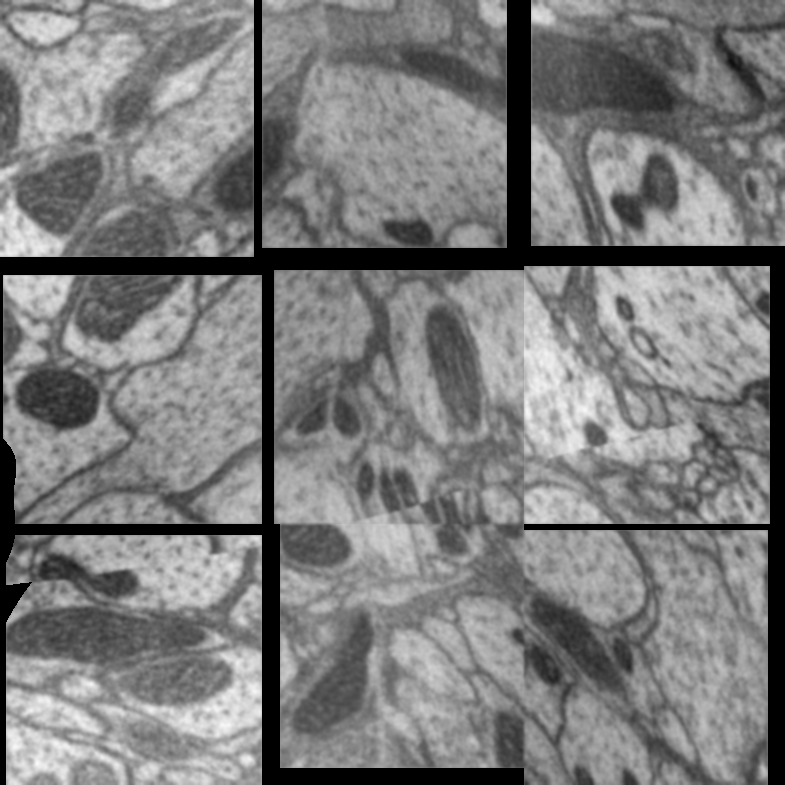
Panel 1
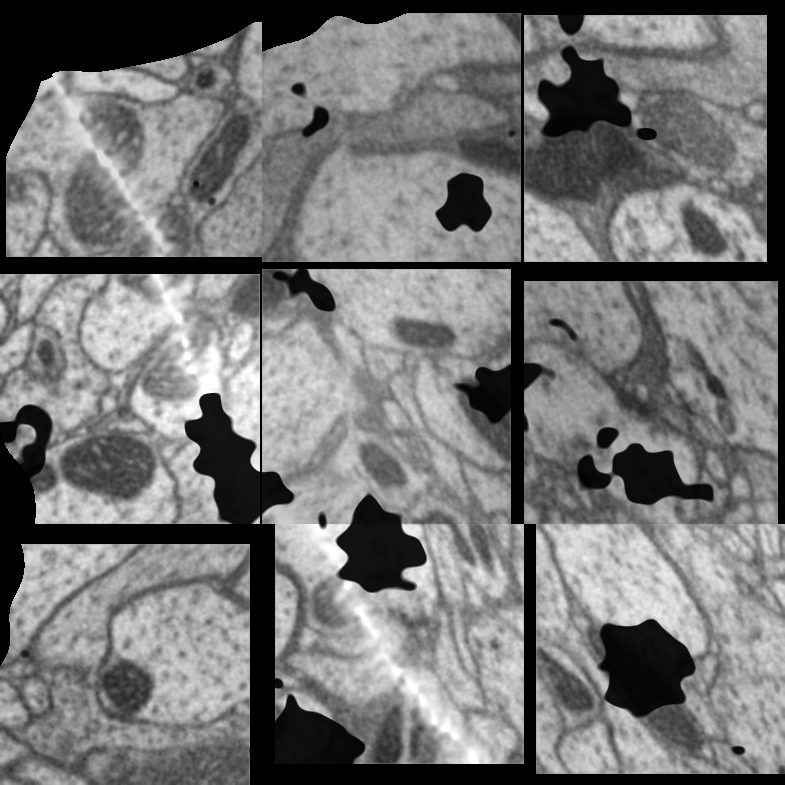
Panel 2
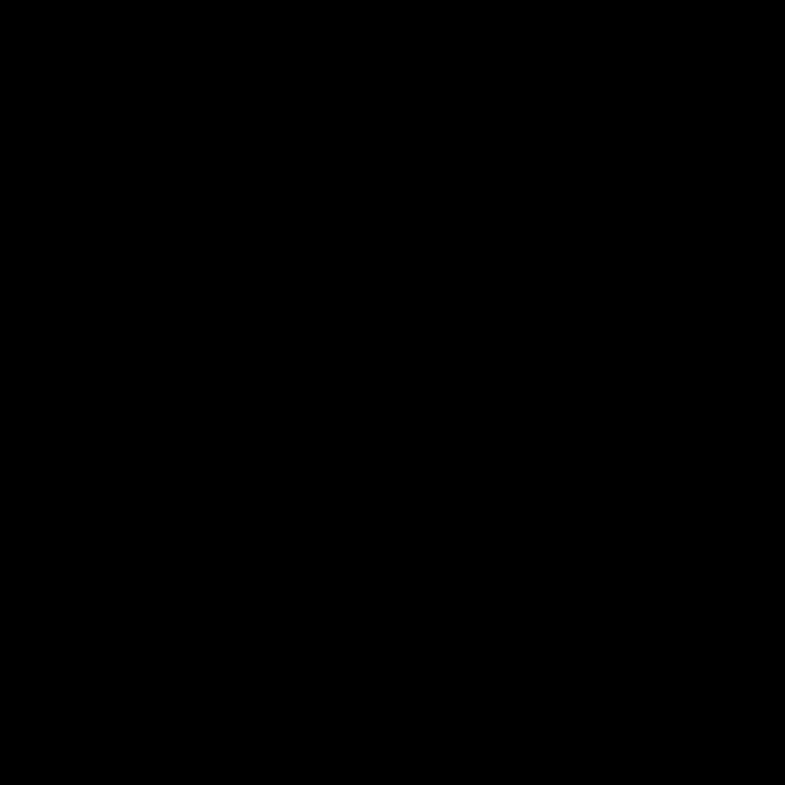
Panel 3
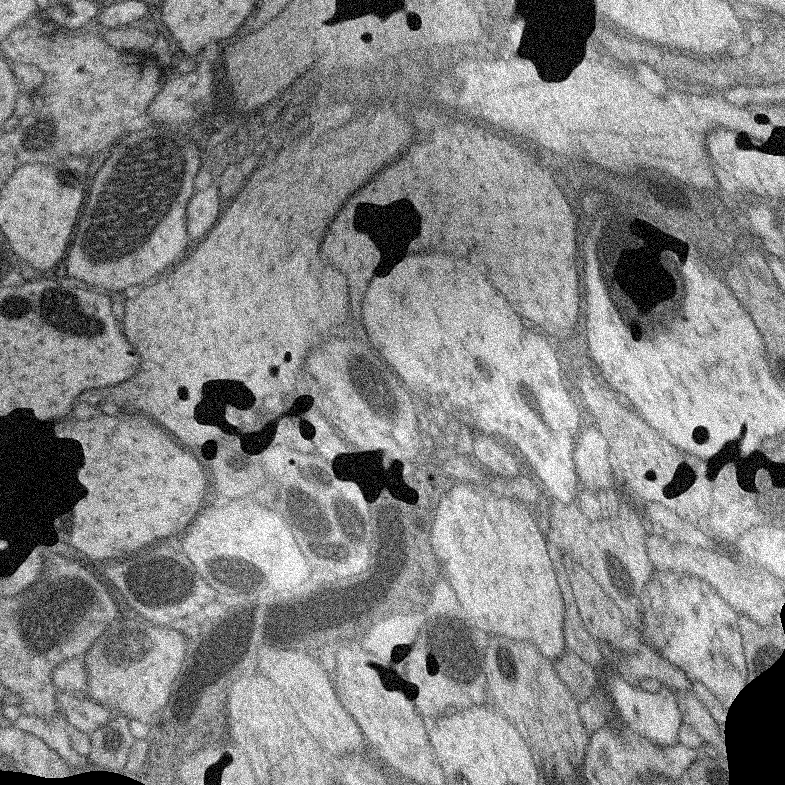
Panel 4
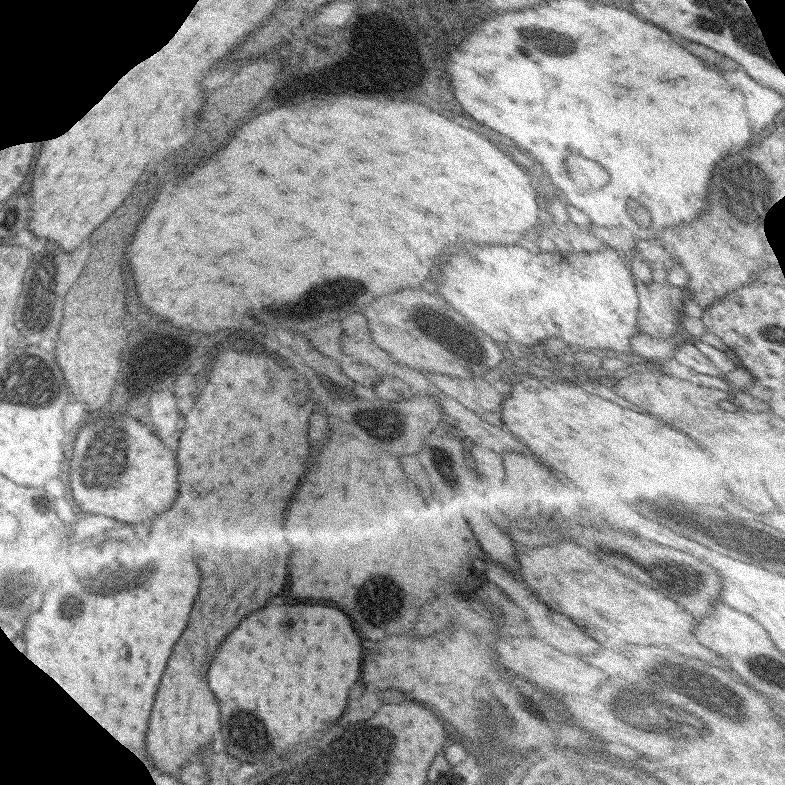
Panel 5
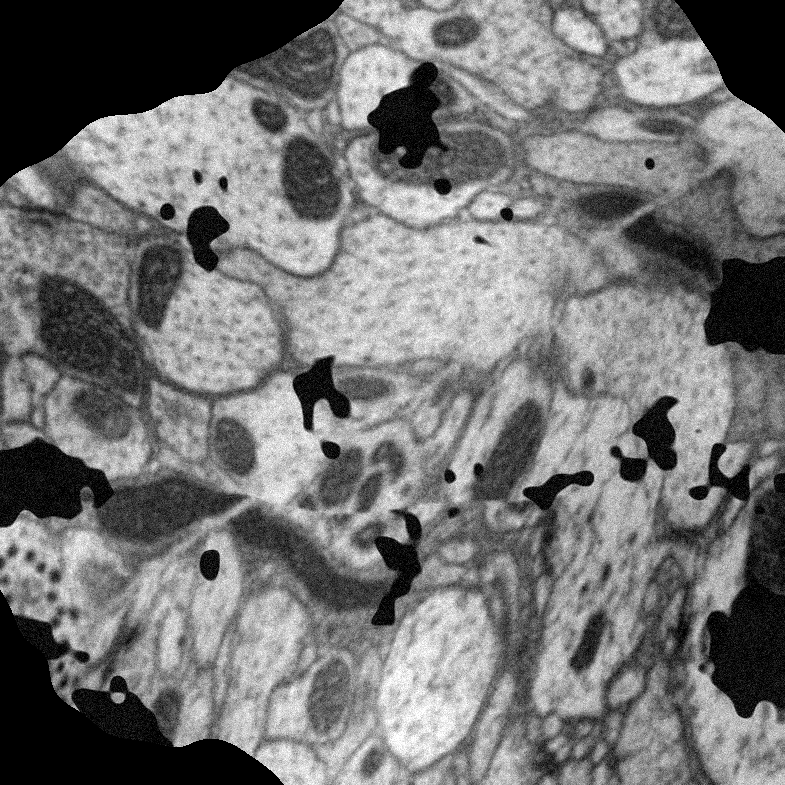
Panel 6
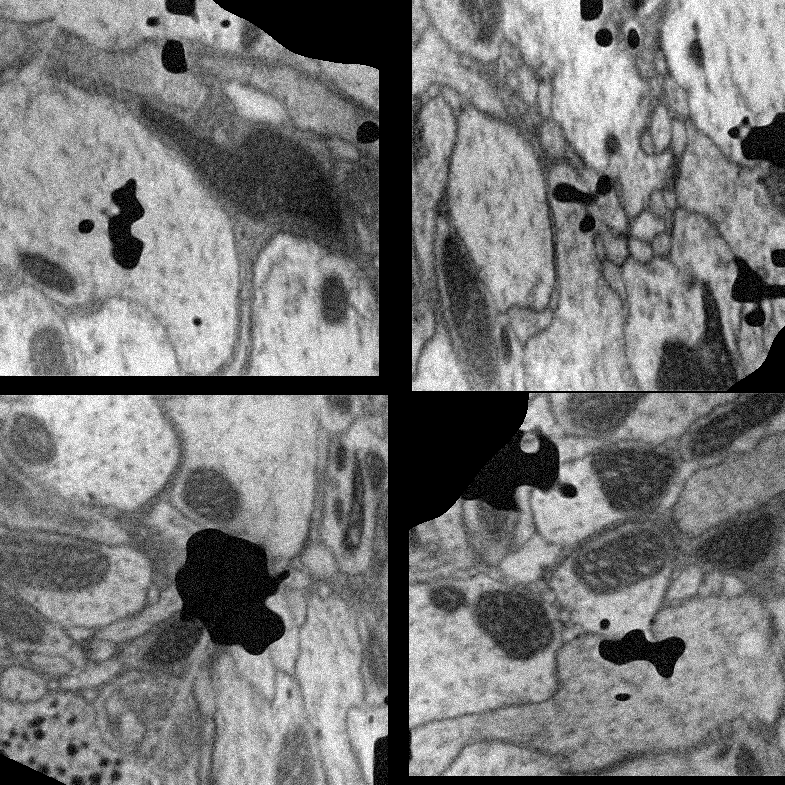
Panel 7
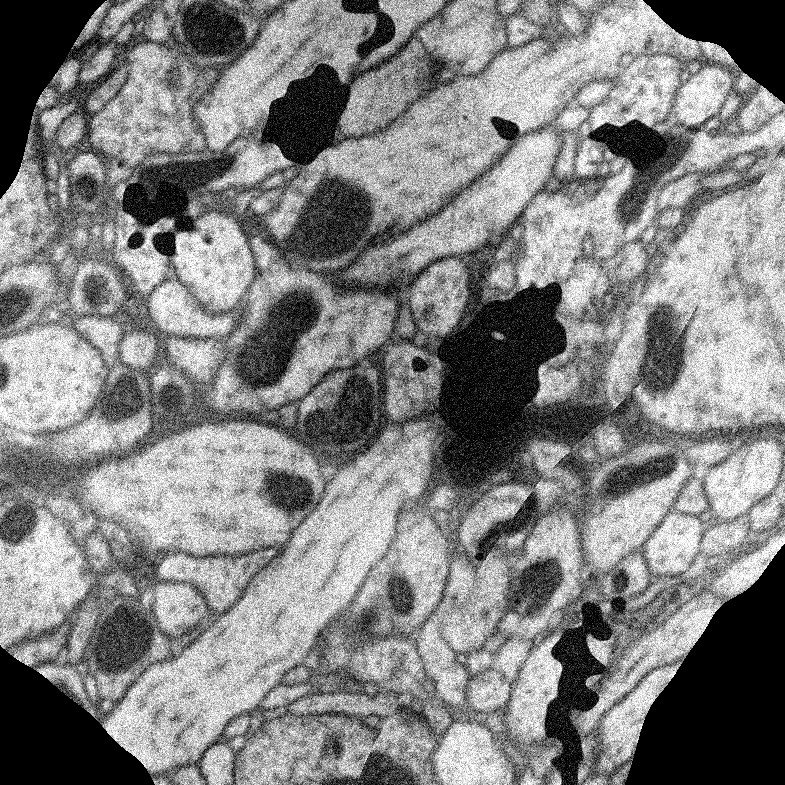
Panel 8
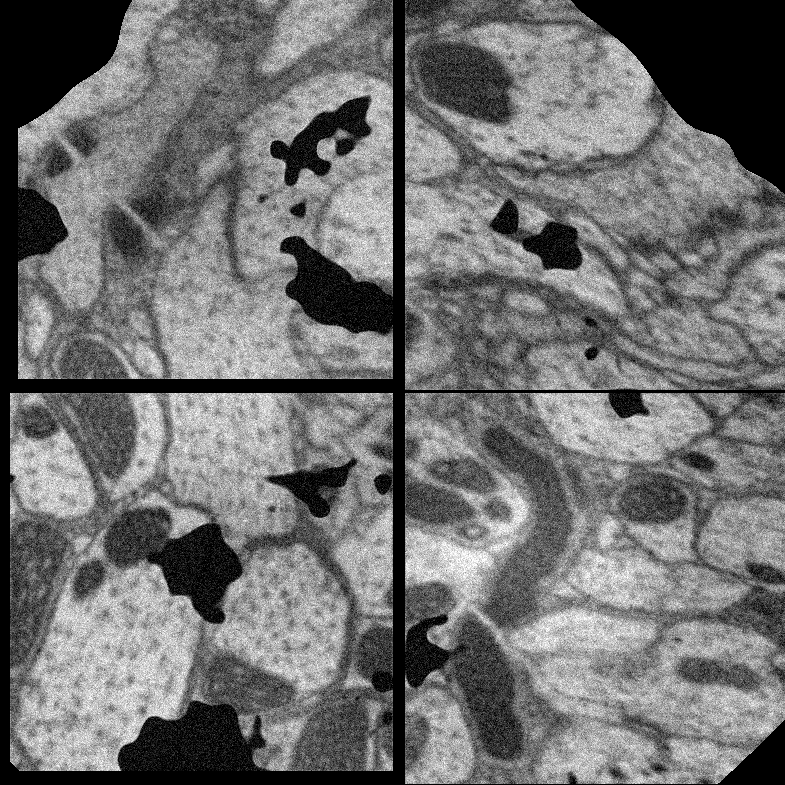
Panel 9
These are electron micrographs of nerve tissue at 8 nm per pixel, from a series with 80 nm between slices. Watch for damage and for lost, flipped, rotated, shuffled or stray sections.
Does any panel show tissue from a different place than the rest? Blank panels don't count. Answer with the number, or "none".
8

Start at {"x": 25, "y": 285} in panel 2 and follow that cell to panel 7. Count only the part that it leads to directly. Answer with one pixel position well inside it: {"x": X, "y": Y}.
{"x": 536, "y": 421}

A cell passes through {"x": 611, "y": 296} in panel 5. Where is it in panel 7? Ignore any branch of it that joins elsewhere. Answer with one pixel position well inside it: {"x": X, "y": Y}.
{"x": 555, "y": 10}

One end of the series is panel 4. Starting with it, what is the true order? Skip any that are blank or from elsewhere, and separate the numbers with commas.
4, 9, 6, 1, 7, 2, 5

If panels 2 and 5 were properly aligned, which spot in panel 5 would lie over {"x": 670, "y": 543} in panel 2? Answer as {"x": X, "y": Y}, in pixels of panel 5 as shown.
{"x": 628, "y": 397}

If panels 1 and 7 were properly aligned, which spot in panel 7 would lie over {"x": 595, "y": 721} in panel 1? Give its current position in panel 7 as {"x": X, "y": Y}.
{"x": 445, "y": 383}

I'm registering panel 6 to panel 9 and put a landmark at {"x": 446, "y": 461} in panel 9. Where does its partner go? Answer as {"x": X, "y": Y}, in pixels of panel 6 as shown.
{"x": 374, "y": 492}

